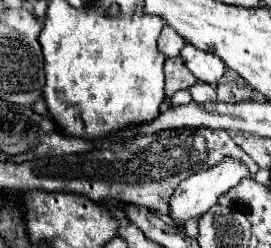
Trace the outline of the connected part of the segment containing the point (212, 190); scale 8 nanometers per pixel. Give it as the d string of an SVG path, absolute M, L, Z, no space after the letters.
M224 159L220 165L214 165L208 171L202 171L202 173L196 173L196 175L184 179L170 197L168 217L174 221L176 229L182 229L190 219L200 221L202 215L216 203L220 193L226 193L232 185L238 185L240 179L244 179L244 177L252 177L244 165L238 165L238 161L232 161L232 159Z

